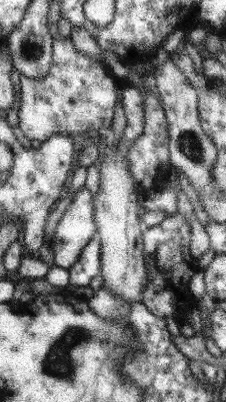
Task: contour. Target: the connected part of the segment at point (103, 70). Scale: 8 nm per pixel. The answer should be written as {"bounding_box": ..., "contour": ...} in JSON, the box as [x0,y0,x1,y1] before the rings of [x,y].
{"bounding_box":[18,22,118,142],"contour":[[[57,22],[49,26],[49,31],[53,37],[53,62],[48,75],[34,79],[20,74],[22,95],[18,127],[28,140],[40,142],[46,142],[58,132],[74,138],[78,134],[86,134],[88,130],[110,127],[118,102],[118,82],[104,63],[78,52],[70,37],[63,38]]]}

